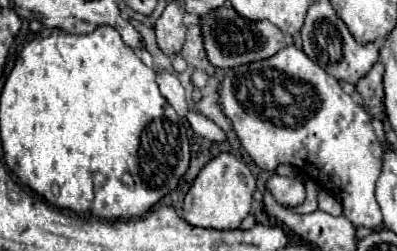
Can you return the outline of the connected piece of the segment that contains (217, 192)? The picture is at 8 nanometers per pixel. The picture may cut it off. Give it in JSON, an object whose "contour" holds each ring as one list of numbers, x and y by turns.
{"contour":[[220,153,200,169,190,191,186,193,182,203,184,219,194,227,238,229,242,219,250,213,254,189,256,189,256,181,250,169,234,155]]}

